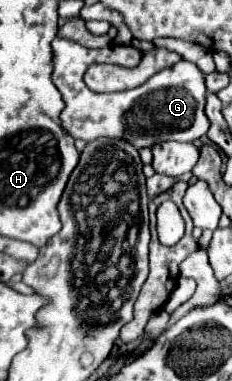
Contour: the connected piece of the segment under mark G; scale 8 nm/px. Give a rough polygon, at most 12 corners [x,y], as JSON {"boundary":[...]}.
{"boundary":[[53,41],[61,125],[135,149],[201,139],[205,75],[191,61],[121,93],[93,93],[93,63],[139,65],[131,45]]}

